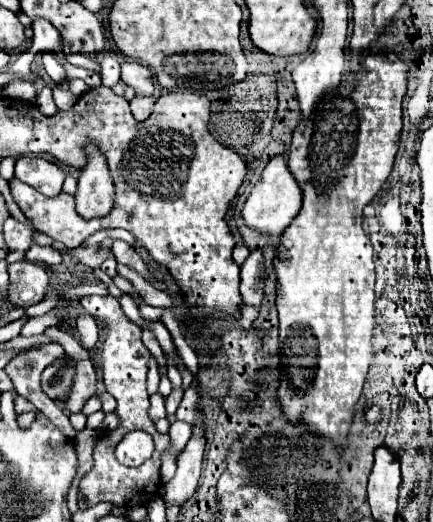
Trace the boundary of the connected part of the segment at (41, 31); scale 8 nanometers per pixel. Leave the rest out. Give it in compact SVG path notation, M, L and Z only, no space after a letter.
M34 20L32 30L32 52L58 52L62 40L58 30L48 20Z

